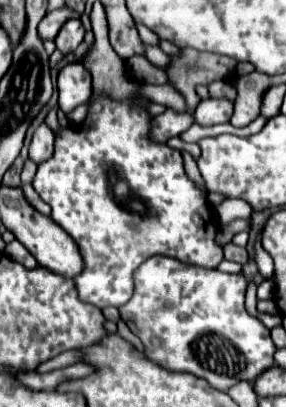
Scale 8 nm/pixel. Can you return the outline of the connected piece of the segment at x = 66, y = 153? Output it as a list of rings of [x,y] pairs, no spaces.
[[[96,99],[90,105],[88,117],[84,119],[84,123],[80,127],[60,127],[56,133],[56,143],[54,143],[54,153],[50,159],[42,161],[38,165],[36,177],[34,177],[34,189],[36,193],[42,197],[44,203],[48,203],[52,207],[52,219],[76,241],[76,245],[82,251],[84,257],[84,271],[82,275],[78,275],[76,281],[76,289],[80,293],[80,299],[86,303],[92,303],[100,309],[104,307],[122,307],[126,305],[126,301],[130,301],[132,291],[134,291],[134,271],[140,267],[140,263],[144,263],[148,257],[152,255],[170,255],[176,257],[180,261],[188,261],[190,265],[198,265],[198,267],[206,267],[206,269],[214,269],[218,267],[218,263],[224,259],[222,257],[222,247],[216,243],[216,235],[220,231],[220,223],[218,217],[212,209],[212,205],[208,203],[204,191],[186,175],[184,165],[182,165],[182,155],[178,149],[170,149],[168,145],[162,143],[152,143],[148,139],[148,119],[152,119],[144,109],[132,109],[130,107],[130,99],[124,101],[112,101],[112,99]]]

